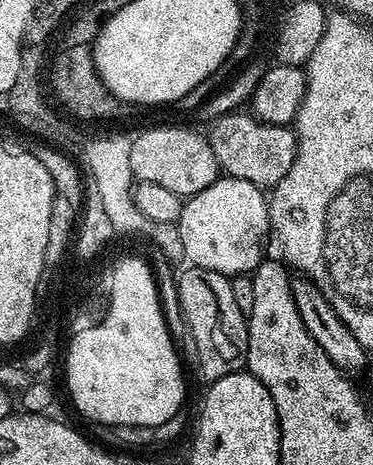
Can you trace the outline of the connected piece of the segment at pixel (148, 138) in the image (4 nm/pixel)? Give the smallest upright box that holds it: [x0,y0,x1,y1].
[131,125,220,199]

